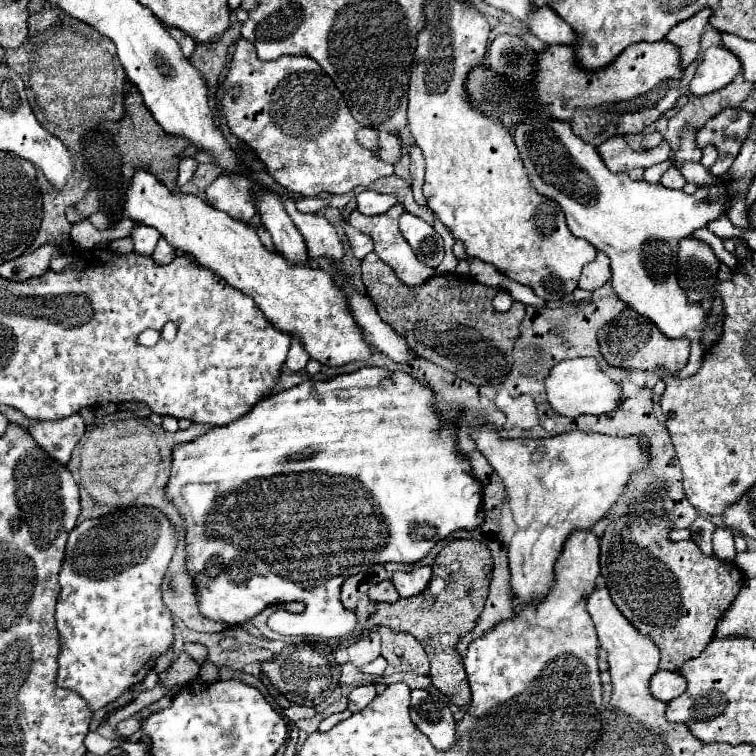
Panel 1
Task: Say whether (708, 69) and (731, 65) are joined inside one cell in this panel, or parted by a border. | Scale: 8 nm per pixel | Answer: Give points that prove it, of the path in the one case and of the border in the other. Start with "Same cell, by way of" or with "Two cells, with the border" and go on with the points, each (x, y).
Same cell, by way of (719, 67)

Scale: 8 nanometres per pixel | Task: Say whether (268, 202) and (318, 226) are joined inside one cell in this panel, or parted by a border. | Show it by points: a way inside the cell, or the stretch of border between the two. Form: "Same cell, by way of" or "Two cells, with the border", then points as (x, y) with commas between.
Two cells, with the border (282, 200), (285, 211), (287, 211), (291, 221), (293, 221), (295, 227), (303, 236), (310, 259)

